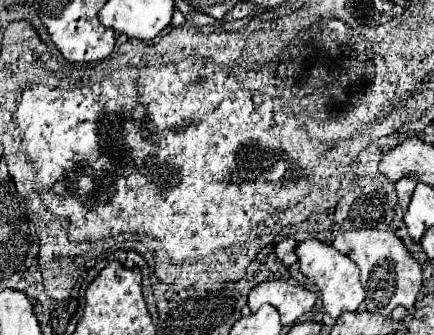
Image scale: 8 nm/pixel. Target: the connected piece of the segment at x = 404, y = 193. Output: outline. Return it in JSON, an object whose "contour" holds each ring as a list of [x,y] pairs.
{"contour":[[[403,177],[403,179],[399,179],[395,185],[397,185],[399,205],[401,205],[401,209],[405,211],[407,205],[409,205],[409,199],[411,199],[411,195],[413,195],[413,189],[415,189],[417,181],[415,181],[415,177]]]}

